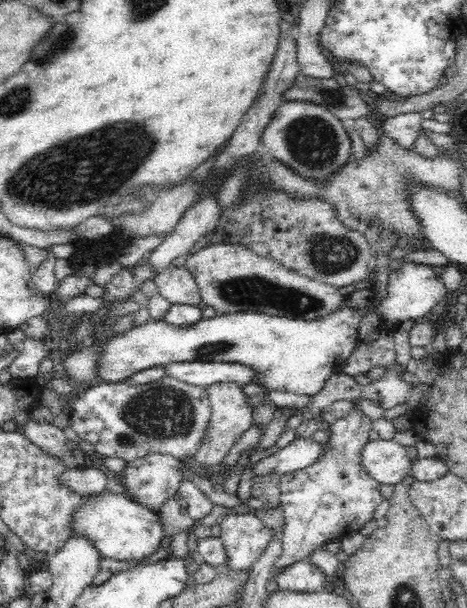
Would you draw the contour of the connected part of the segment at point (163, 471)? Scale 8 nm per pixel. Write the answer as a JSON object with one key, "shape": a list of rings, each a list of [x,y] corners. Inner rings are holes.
{"shape":[[[146,454],[144,458],[138,458],[130,461],[124,468],[124,476],[122,486],[129,494],[129,498],[134,502],[146,507],[152,513],[159,513],[163,508],[163,504],[174,497],[179,490],[183,478],[179,472],[180,459],[174,458],[169,454]]]}

